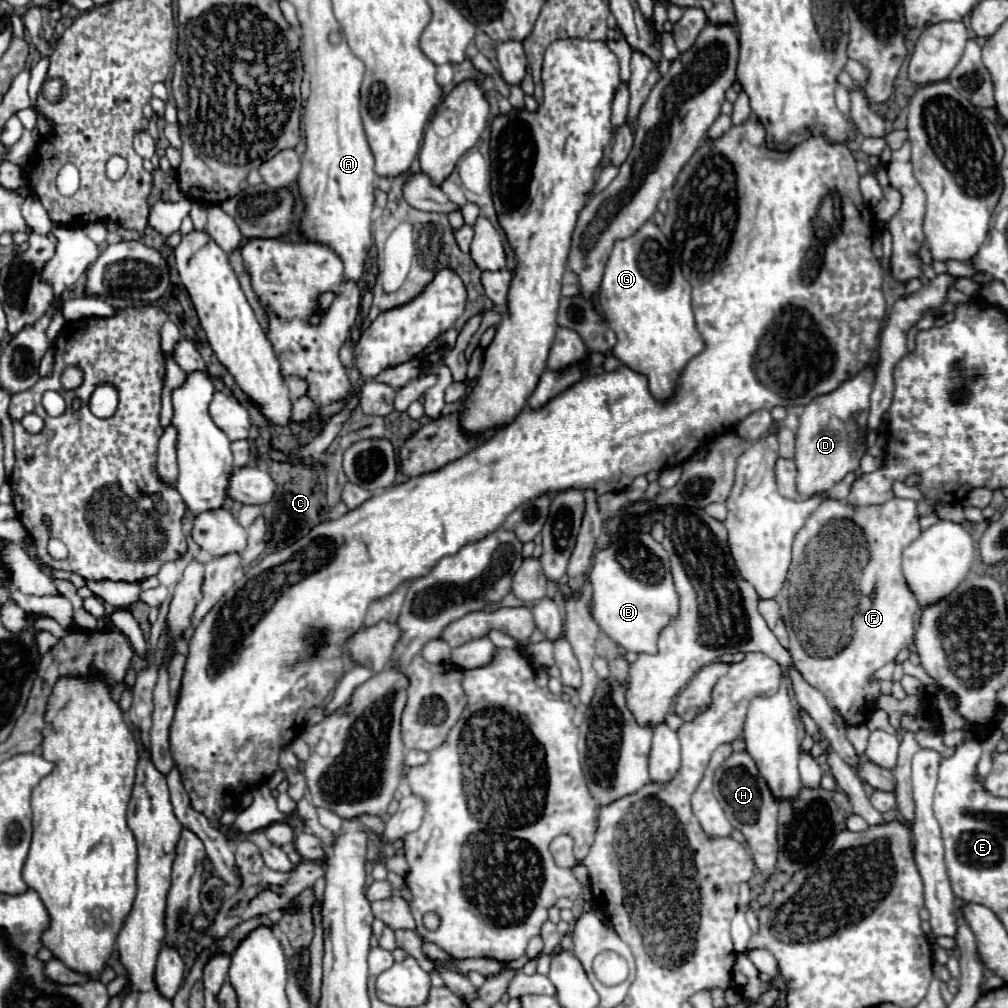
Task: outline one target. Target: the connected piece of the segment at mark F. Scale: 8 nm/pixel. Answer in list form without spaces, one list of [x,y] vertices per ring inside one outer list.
[[[895,497],[887,503],[869,507],[823,501],[795,537],[793,561],[785,581],[785,593],[789,597],[789,613],[785,613],[789,653],[793,657],[793,667],[809,685],[827,697],[829,705],[843,717],[845,725],[867,723],[879,697],[873,673],[885,663],[895,661],[901,649],[913,645],[921,609],[901,573],[901,551],[911,545],[919,533],[917,503]]]

